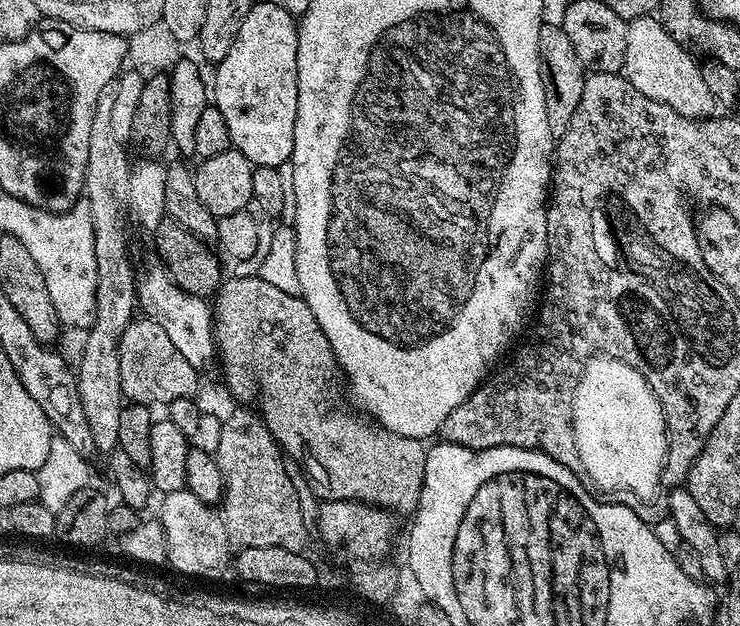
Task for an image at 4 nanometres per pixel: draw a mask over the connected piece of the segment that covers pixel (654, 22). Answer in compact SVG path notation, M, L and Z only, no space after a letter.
M655 15L639 16L628 21L626 58L622 75L628 79L630 86L634 86L634 90L642 90L642 94L646 94L646 98L654 98L654 102L669 104L675 112L691 120L702 120L715 113L712 111L718 108L718 102L714 98L714 94L710 94L709 88L706 87L706 78L702 78L700 64L692 61L692 55L693 53L689 49L674 42L672 35L664 29L663 22Z

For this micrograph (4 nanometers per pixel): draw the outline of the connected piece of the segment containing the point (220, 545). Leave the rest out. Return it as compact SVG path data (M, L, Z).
M187 490L167 493L161 500L158 523L164 528L167 563L172 564L173 570L200 580L216 580L227 568L229 571L230 545L221 513Z

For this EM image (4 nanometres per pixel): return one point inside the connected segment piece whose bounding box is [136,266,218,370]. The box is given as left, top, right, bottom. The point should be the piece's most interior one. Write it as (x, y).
(187, 319)

